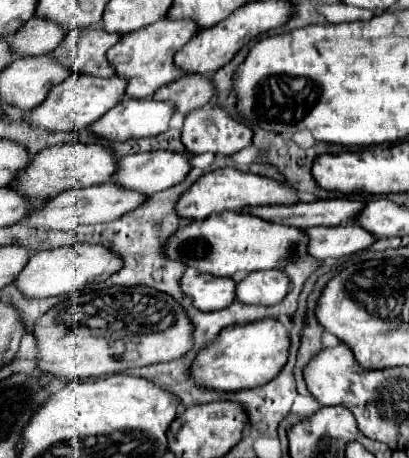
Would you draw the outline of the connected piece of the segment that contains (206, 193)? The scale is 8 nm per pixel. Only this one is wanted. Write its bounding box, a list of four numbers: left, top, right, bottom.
[177,168,297,220]

